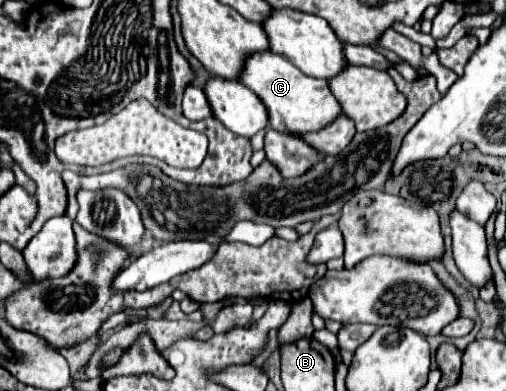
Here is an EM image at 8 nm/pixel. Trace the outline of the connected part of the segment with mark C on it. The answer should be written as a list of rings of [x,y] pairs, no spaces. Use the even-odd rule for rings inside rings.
[[[255,52],[247,56],[247,62],[243,64],[243,70],[239,74],[239,82],[243,82],[251,92],[257,94],[257,98],[265,104],[269,126],[279,132],[291,132],[291,134],[303,134],[311,130],[319,130],[331,120],[335,120],[341,110],[335,102],[335,96],[329,94],[325,80],[311,78],[303,72],[299,72],[291,62],[279,58],[273,52]]]

